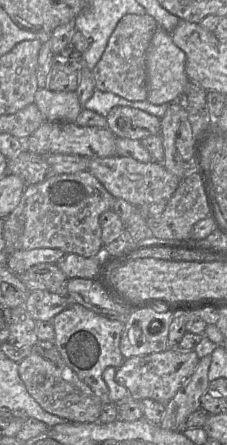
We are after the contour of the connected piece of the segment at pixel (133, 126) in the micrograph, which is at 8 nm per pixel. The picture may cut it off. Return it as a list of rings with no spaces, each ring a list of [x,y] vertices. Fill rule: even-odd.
[[[114,107],[106,119],[107,127],[117,138],[141,141],[149,136],[161,134],[160,118],[140,109]]]

